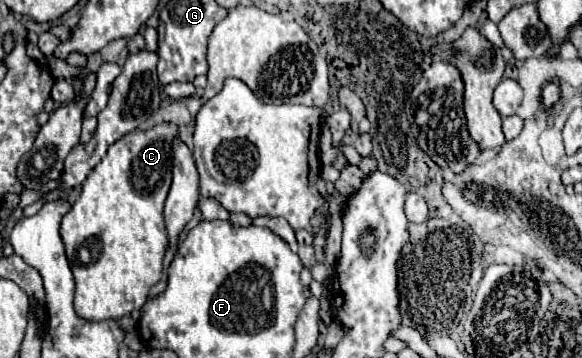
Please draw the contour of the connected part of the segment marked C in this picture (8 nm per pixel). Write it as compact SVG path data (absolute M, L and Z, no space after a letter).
M159 124L149 130L133 130L119 138L83 182L81 194L61 222L61 238L67 260L75 276L75 310L85 320L119 320L133 310L141 310L147 292L161 280L163 258L167 252L167 230L163 204L173 176L173 142L179 138L177 124Z

